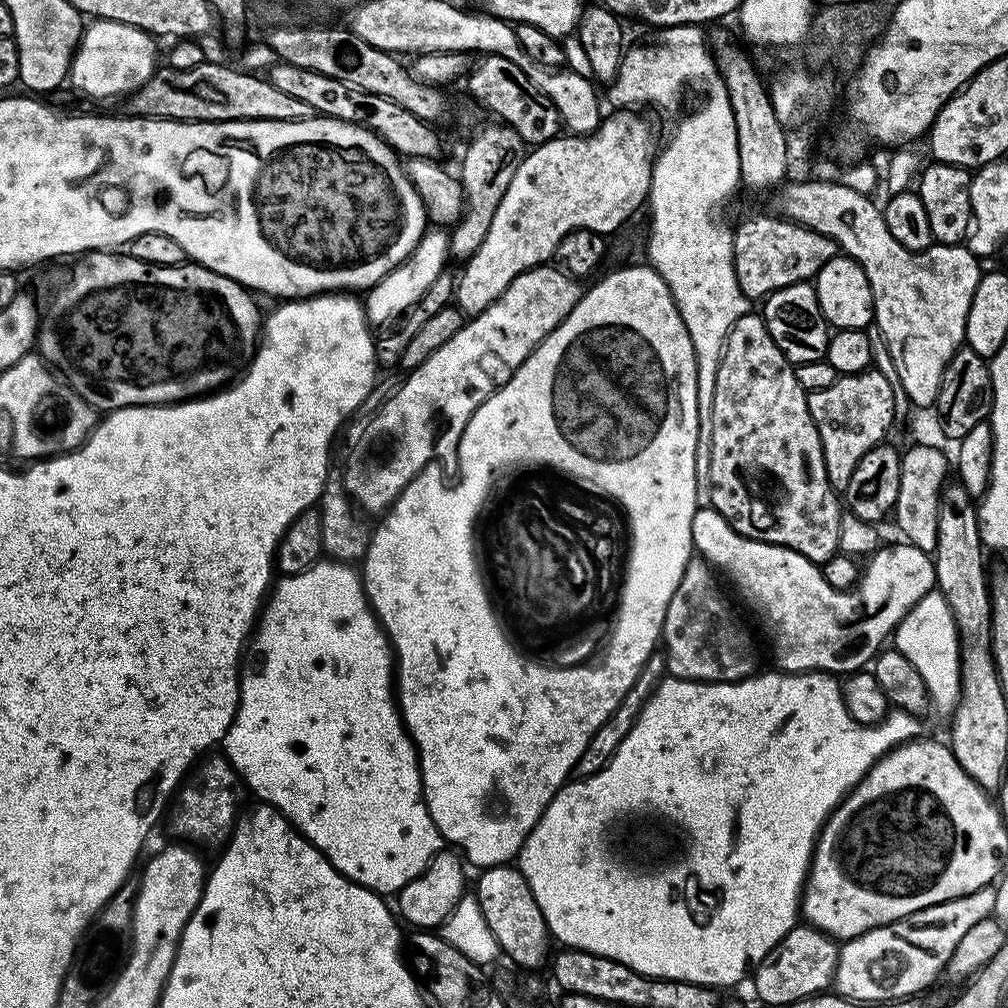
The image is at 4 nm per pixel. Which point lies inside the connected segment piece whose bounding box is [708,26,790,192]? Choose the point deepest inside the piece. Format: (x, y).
(762, 151)

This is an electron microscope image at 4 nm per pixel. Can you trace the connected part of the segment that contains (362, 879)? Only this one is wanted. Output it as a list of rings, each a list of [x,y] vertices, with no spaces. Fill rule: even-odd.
[[[321,558],[316,563],[311,564],[305,572],[294,572],[284,574],[275,581],[274,587],[271,589],[270,595],[267,597],[266,603],[258,617],[258,623],[246,644],[246,651],[242,656],[242,667],[240,670],[240,701],[238,702],[238,710],[234,722],[230,726],[230,730],[222,741],[222,752],[227,759],[232,761],[232,768],[236,771],[237,777],[241,781],[248,783],[248,788],[257,796],[257,801],[267,802],[272,807],[277,808],[284,817],[292,823],[292,827],[305,836],[310,843],[315,846],[329,860],[340,873],[352,880],[356,884],[360,884],[364,888],[368,888],[372,892],[379,892],[380,895],[390,896],[400,891],[402,886],[406,886],[406,882],[410,882],[414,878],[418,878],[418,874],[422,874],[422,870],[436,857],[437,852],[442,848],[442,837],[440,832],[434,826],[434,822],[428,813],[428,807],[424,801],[424,788],[420,784],[420,762],[416,758],[416,746],[412,742],[412,737],[408,735],[408,730],[404,726],[403,719],[398,707],[397,697],[394,695],[394,653],[392,651],[392,641],[388,639],[388,635],[384,633],[384,628],[376,619],[376,613],[372,611],[371,604],[368,603],[368,595],[364,592],[364,581],[361,573],[356,572],[351,563],[341,562],[335,558]]]

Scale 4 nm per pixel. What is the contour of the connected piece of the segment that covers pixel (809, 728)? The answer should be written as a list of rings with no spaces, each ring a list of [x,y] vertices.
[[[771,670],[765,676],[761,674],[753,674],[747,680],[738,680],[735,682],[701,682],[698,680],[678,680],[675,678],[665,678],[653,692],[652,697],[644,703],[644,709],[641,710],[640,716],[634,722],[634,726],[630,730],[630,734],[626,734],[626,738],[622,738],[622,746],[618,746],[618,750],[610,758],[610,762],[602,770],[598,770],[598,774],[586,776],[583,778],[573,779],[571,782],[564,785],[556,797],[551,800],[546,806],[546,810],[542,814],[542,818],[538,818],[538,822],[530,830],[530,834],[526,838],[526,842],[520,847],[520,855],[518,857],[518,867],[520,873],[526,878],[526,882],[532,891],[532,897],[538,902],[538,906],[542,910],[545,922],[548,923],[548,931],[553,937],[556,936],[561,941],[559,942],[566,948],[577,948],[583,952],[593,952],[599,956],[606,958],[614,958],[614,962],[622,962],[622,966],[630,966],[630,970],[634,970],[638,974],[657,980],[685,980],[691,984],[706,984],[715,986],[717,989],[725,990],[731,984],[736,984],[744,975],[749,975],[750,966],[755,966],[760,963],[762,958],[766,958],[766,954],[770,954],[770,950],[778,943],[784,935],[798,924],[798,913],[802,908],[802,893],[804,891],[804,881],[808,878],[808,867],[812,865],[812,850],[816,846],[816,840],[820,837],[820,830],[824,823],[831,816],[832,811],[840,805],[840,801],[852,791],[853,786],[860,781],[870,769],[876,765],[876,761],[881,760],[887,752],[898,747],[899,744],[907,744],[909,740],[917,739],[921,735],[920,720],[915,715],[901,710],[889,711],[879,724],[859,724],[854,722],[854,718],[850,718],[850,714],[844,705],[844,693],[842,684],[835,675],[827,672],[801,672],[799,674],[789,674],[779,670]]]

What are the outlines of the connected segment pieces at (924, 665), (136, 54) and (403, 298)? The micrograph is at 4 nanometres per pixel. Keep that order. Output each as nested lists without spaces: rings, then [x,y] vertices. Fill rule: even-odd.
[[[933,590],[913,604],[904,616],[903,627],[912,635],[910,659],[922,682],[934,701],[934,708],[945,714],[951,713],[960,700],[960,634],[956,631],[956,619],[948,608],[948,603],[939,591]]]
[[[92,20],[85,27],[76,55],[72,57],[70,84],[92,100],[112,100],[141,88],[158,71],[156,64],[157,41],[147,32],[122,22]]]
[[[425,231],[419,246],[412,251],[412,255],[390,274],[386,274],[386,278],[382,278],[374,287],[367,289],[365,296],[368,297],[363,297],[362,303],[364,313],[368,315],[368,323],[373,329],[387,330],[391,328],[416,305],[418,298],[422,298],[422,294],[426,294],[426,290],[430,290],[430,282],[434,282],[434,278],[438,278],[441,272],[445,271],[444,259],[449,259],[450,244],[445,233],[443,236],[440,232],[443,231]]]

